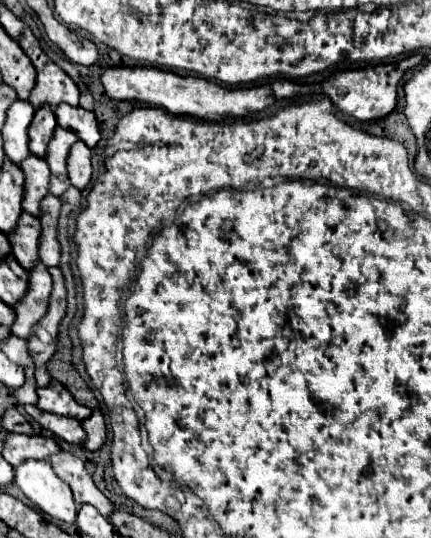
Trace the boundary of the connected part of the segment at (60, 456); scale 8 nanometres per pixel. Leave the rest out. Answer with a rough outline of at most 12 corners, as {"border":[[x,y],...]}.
{"border":[[58,451],[50,463],[74,493],[102,515],[114,509],[94,485],[86,463]]}

